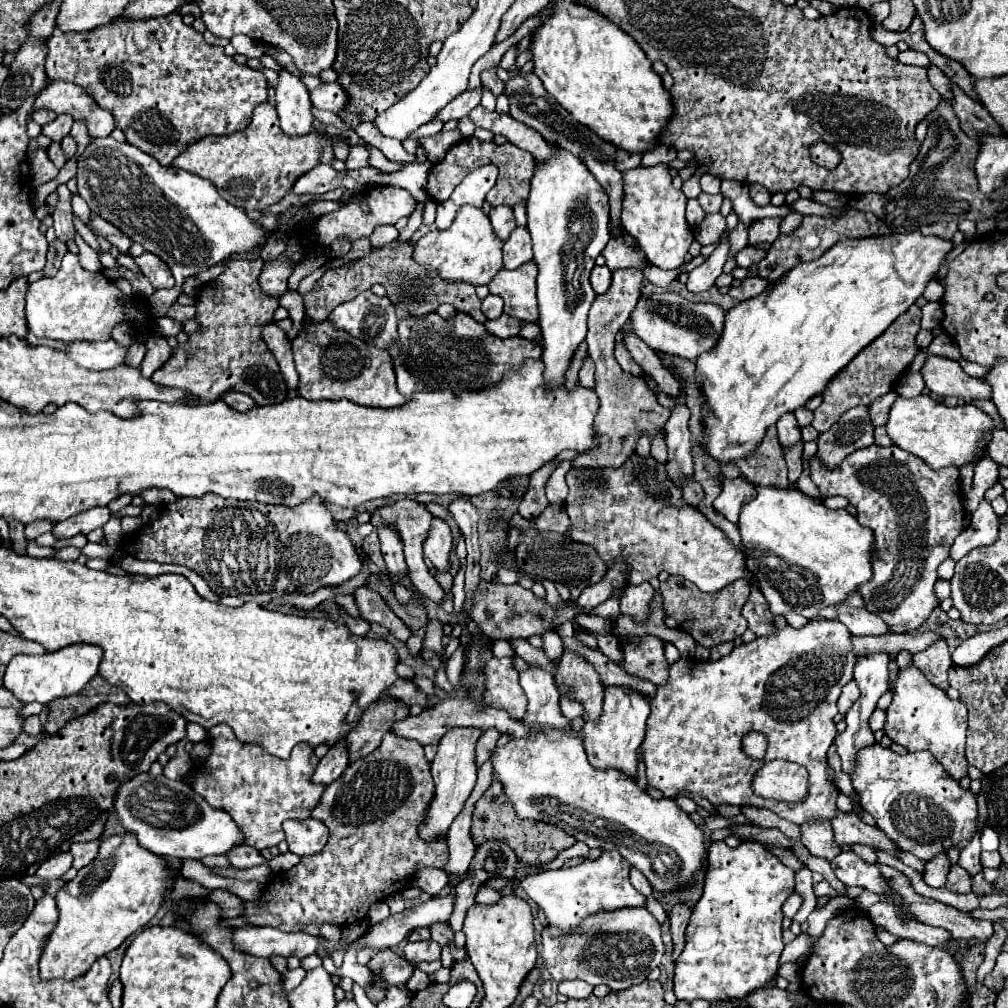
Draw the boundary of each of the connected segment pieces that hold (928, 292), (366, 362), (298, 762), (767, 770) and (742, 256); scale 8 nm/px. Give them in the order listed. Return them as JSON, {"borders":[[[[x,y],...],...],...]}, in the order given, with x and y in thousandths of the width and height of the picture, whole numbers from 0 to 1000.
{"borders":[[[[924,278],[918,286],[918,292],[916,292],[922,300],[930,300],[934,294],[936,294],[936,284],[930,280],[930,278]]],[[[318,319],[318,321],[311,321],[314,323],[311,329],[299,329],[289,341],[291,341],[291,355],[293,355],[293,365],[297,369],[297,391],[305,397],[338,397],[344,395],[356,403],[376,403],[376,405],[390,405],[390,403],[398,403],[402,399],[402,393],[396,391],[394,383],[392,383],[392,367],[390,367],[390,357],[384,349],[374,349],[374,345],[366,345],[366,341],[362,341],[360,337],[354,337],[350,333],[346,333],[344,329],[334,329],[334,325],[330,325],[330,321],[326,319]]],[[[225,718],[211,720],[207,724],[207,734],[209,734],[211,746],[199,760],[195,760],[191,782],[199,790],[203,790],[203,794],[207,794],[207,798],[211,798],[213,802],[223,802],[231,810],[235,819],[243,825],[243,837],[247,837],[255,843],[275,839],[279,833],[283,833],[279,817],[287,812],[289,813],[307,812],[309,802],[313,802],[316,798],[316,792],[322,782],[318,782],[316,778],[311,778],[307,774],[307,768],[311,768],[311,764],[316,758],[316,752],[311,748],[311,742],[307,742],[307,738],[295,738],[291,742],[289,750],[285,754],[279,754],[275,750],[267,750],[267,746],[263,746],[263,742],[255,742],[255,738],[237,736],[233,732],[233,726]]],[[[781,754],[759,756],[747,774],[747,784],[757,792],[795,796],[801,790],[801,766]]],[[[741,244],[741,246],[737,246],[729,256],[731,256],[731,264],[735,264],[735,266],[743,266],[743,264],[747,264],[747,262],[751,262],[753,258],[757,258],[759,256],[759,248],[755,248],[755,246],[749,246],[749,244]]]]}

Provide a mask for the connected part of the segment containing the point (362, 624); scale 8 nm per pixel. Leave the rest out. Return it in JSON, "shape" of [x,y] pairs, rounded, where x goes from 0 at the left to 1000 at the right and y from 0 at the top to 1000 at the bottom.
{"shape":[[[336,602],[336,608],[340,612],[346,626],[355,631],[361,631],[367,624],[367,619],[359,614],[348,613],[340,602]]]}

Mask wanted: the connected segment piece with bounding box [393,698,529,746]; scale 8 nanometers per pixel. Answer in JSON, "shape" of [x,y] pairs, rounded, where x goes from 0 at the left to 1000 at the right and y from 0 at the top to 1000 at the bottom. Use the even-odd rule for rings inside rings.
{"shape":[[[441,692],[441,694],[434,696],[434,700],[420,704],[416,710],[404,710],[402,714],[394,716],[392,722],[390,722],[390,726],[396,728],[396,730],[402,730],[402,732],[416,734],[416,738],[424,740],[424,738],[436,738],[436,734],[438,734],[447,722],[453,722],[453,720],[459,720],[459,722],[475,722],[475,724],[491,722],[491,724],[495,724],[497,728],[507,728],[509,732],[519,732],[519,730],[525,728],[525,720],[519,718],[517,714],[511,714],[511,712],[507,712],[503,706],[493,704],[493,702],[487,702],[487,700],[475,702],[475,700],[473,700],[469,694],[465,694],[465,692]]]}

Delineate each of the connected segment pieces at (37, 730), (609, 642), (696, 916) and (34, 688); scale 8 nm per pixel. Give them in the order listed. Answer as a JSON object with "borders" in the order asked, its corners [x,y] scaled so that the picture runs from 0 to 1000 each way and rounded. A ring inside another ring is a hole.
{"borders":[[[[35,708],[35,710],[29,710],[24,717],[24,726],[29,730],[39,730],[41,728],[41,714],[39,714],[39,710]]],[[[568,615],[568,625],[578,625],[578,627],[582,627],[582,629],[586,629],[592,634],[593,643],[603,651],[608,657],[614,659],[618,654],[618,649],[613,639],[612,633],[607,629],[603,630],[595,630],[590,629],[590,627],[586,627],[586,625],[582,625],[582,623],[578,623],[576,619],[572,619],[570,615]]],[[[707,835],[703,839],[703,861],[699,867],[697,887],[686,907],[682,919],[682,937],[670,956],[670,988],[672,992],[688,994],[697,990],[701,994],[739,990],[743,984],[759,976],[771,966],[773,948],[777,944],[775,913],[777,895],[789,883],[789,865],[775,857],[763,843],[753,835],[735,835],[731,841],[723,841],[719,835]]],[[[70,639],[57,647],[47,647],[41,651],[15,651],[5,667],[5,683],[11,685],[21,696],[49,698],[55,692],[70,690],[82,685],[82,681],[98,667],[102,645],[92,639]]]]}

